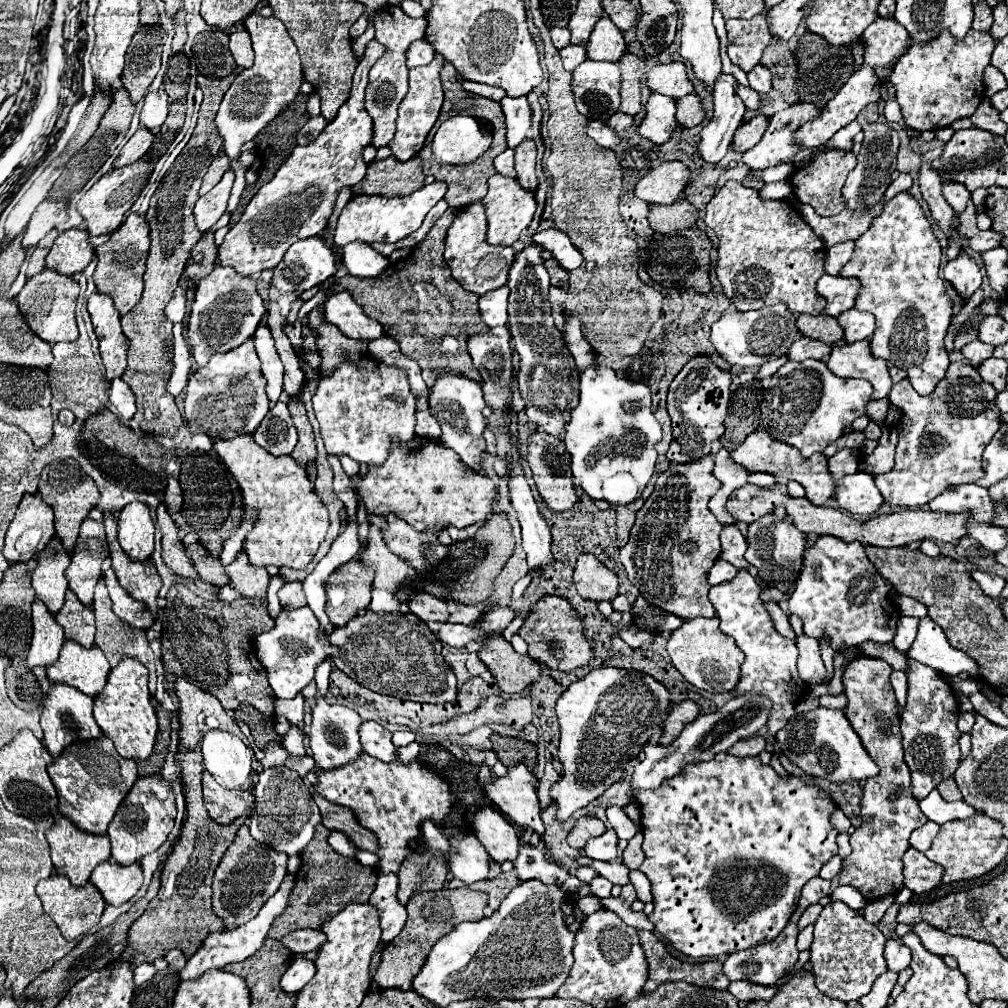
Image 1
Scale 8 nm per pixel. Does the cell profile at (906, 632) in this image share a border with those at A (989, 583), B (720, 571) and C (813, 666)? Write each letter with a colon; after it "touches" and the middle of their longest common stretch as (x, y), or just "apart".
A: apart
B: apart
C: apart

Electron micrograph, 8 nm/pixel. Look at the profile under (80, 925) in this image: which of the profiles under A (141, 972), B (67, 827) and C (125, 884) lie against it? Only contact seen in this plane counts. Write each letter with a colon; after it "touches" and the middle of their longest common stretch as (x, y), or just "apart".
A: apart
B: touches (69, 879)
C: touches (98, 890)

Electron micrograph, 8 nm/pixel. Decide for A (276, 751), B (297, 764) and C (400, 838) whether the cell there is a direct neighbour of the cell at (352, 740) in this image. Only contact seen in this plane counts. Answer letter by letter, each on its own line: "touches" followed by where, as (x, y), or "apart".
A: apart
B: touches (314, 760)
C: touches (341, 764)

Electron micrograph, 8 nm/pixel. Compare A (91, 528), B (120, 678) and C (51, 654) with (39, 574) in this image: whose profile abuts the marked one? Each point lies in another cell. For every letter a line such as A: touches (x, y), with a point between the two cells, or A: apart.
A: touches (65, 572)
B: apart
C: touches (45, 605)

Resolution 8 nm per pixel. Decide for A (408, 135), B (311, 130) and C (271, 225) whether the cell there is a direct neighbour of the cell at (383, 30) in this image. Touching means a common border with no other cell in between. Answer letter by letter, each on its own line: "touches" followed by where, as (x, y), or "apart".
A: touches (398, 107)
B: apart
C: touches (366, 87)

